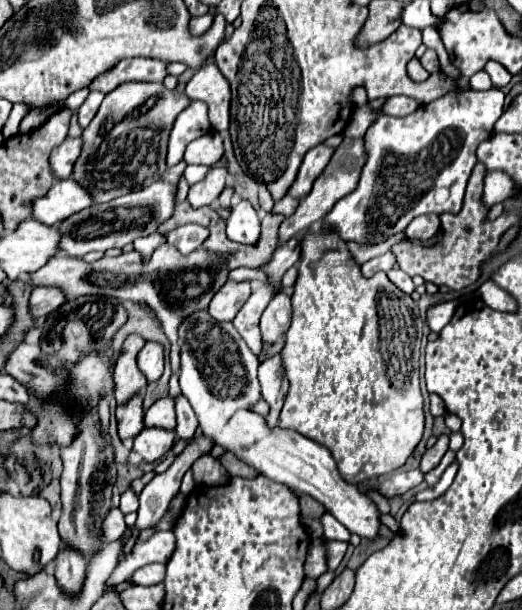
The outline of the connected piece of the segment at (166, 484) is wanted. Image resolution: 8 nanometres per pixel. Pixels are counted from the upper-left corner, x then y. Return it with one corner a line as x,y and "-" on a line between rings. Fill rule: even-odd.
206,436
194,438
166,472
156,474
154,480
146,484
146,488
138,496
140,508
138,508
136,524
130,528
132,534
146,530
146,528
154,528
158,524
158,520
168,510
172,498
178,494
180,482
182,482
182,476
186,474
186,470
190,470
190,466
194,464
194,460
198,456
208,454
210,448
212,448
210,438
206,438

